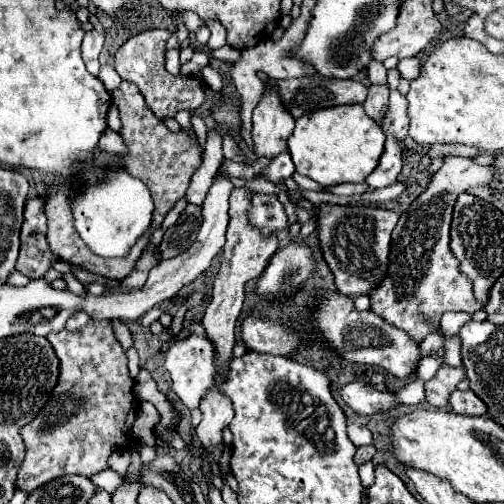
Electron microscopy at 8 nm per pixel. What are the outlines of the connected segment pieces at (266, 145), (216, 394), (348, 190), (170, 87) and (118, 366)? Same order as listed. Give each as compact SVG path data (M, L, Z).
M265 83L261 101L253 111L253 143L257 157L277 157L287 149L287 137L295 129L293 115L281 103L281 95Z
M211 387L203 395L199 409L203 413L203 419L197 425L195 433L199 435L203 447L209 451L211 447L221 443L221 431L233 419L233 405L231 405L229 397L219 387Z
M347 183L347 185L343 185L343 187L331 187L331 189L327 189L327 191L335 193L335 195L341 195L341 197L355 197L355 195L363 195L363 193L367 193L369 187L367 187L365 183L361 183L361 185Z
M149 29L125 41L115 53L115 71L121 79L133 81L143 93L151 111L161 117L173 117L181 109L197 109L205 101L205 83L193 75L171 75L165 69L165 43L171 37L167 29Z
M83 327L79 331L63 329L59 333L49 333L47 339L61 361L61 377L57 389L53 389L53 397L49 397L41 413L21 429L27 455L19 467L17 487L27 493L55 477L67 475L71 471L71 465L75 475L89 477L93 473L99 473L105 469L107 457L115 449L127 449L135 443L133 437L121 437L131 433L129 429L135 421L137 399L133 395L133 379L127 373L127 355L115 337L115 331L89 331L89 327Z

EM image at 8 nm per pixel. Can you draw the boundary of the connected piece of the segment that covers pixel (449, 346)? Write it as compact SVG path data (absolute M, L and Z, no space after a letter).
M451 337L451 339L445 339L445 365L451 365L451 367L461 367L461 343L459 343L459 337Z

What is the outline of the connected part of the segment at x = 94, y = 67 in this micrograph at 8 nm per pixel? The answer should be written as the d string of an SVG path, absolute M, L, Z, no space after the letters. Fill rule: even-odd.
M87 31L85 37L83 37L81 51L83 51L83 61L87 65L87 71L93 73L93 75L99 73L99 53L101 53L101 47L103 47L103 35L97 33L97 31Z

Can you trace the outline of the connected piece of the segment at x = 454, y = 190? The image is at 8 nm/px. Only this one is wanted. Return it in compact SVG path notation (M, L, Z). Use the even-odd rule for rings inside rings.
M447 157L443 167L435 173L429 187L411 203L411 207L399 217L397 227L391 235L391 255L389 255L389 271L387 277L369 293L371 299L371 311L383 317L393 327L405 331L415 343L421 343L429 333L437 333L439 319L445 311L465 311L465 313L477 313L483 305L475 299L473 293L473 281L461 273L459 261L453 255L449 247L449 227L451 227L451 213L455 199L465 193L469 187L485 185L493 177L493 167L483 167L473 163L467 157Z

